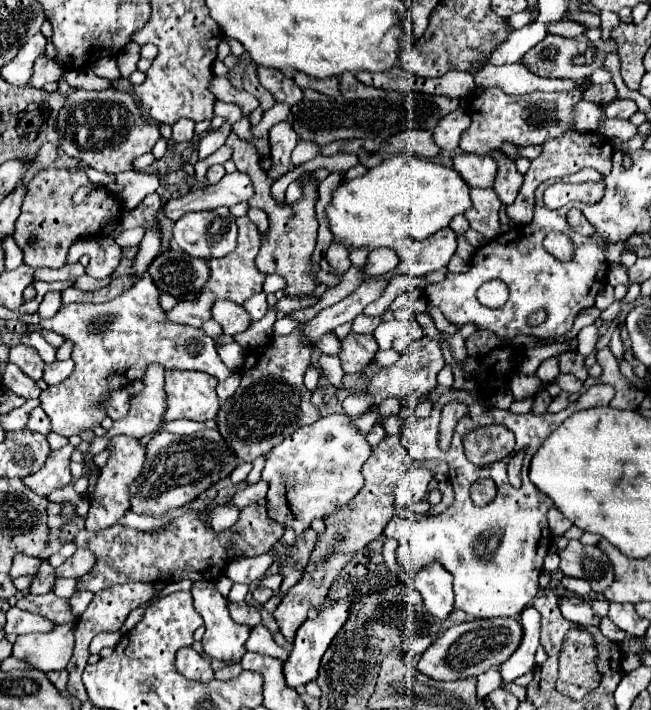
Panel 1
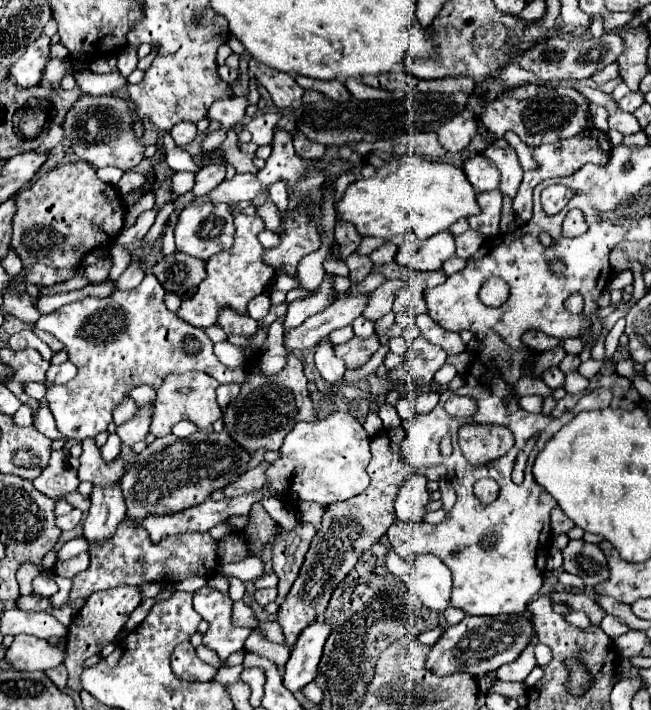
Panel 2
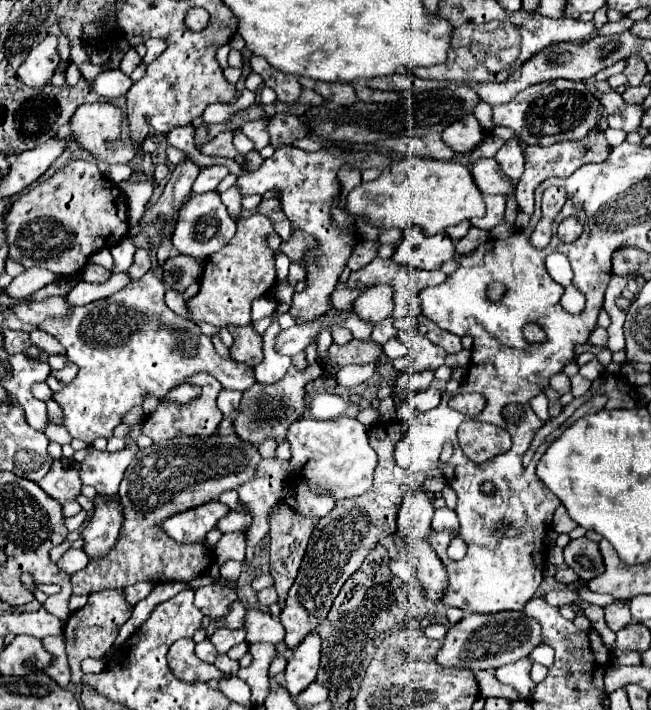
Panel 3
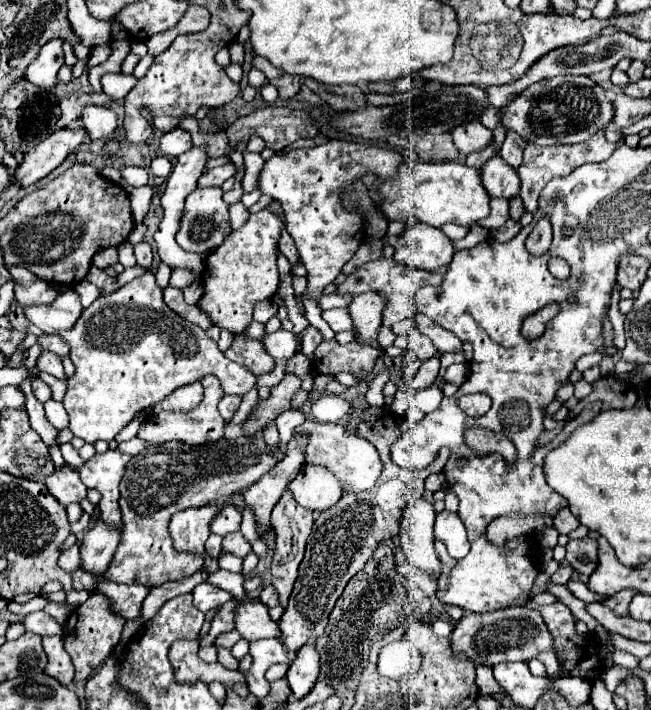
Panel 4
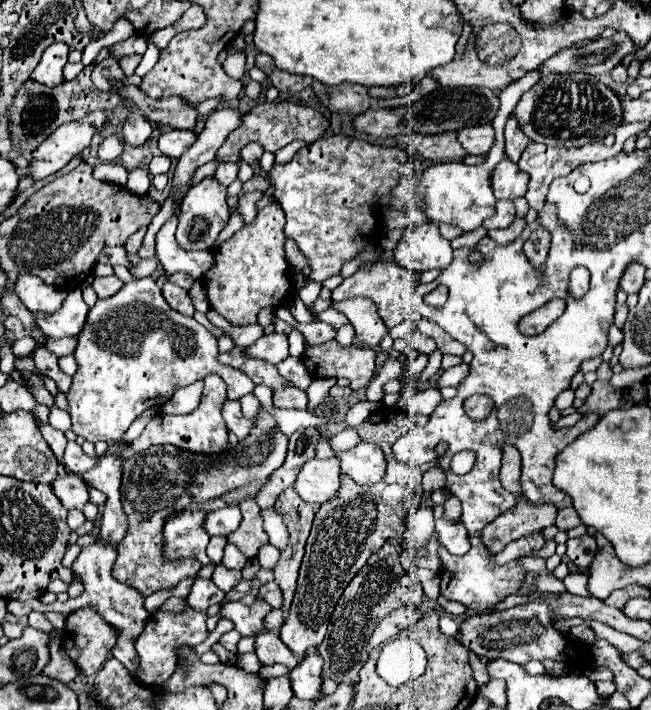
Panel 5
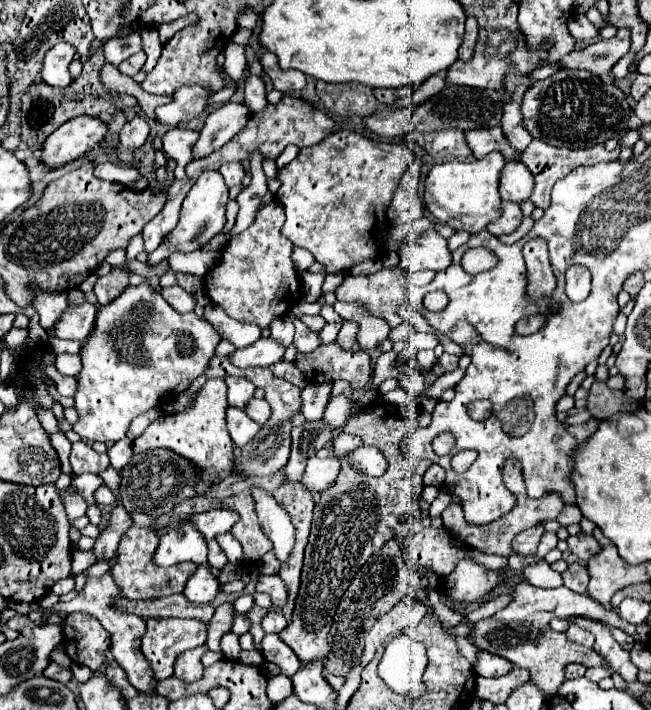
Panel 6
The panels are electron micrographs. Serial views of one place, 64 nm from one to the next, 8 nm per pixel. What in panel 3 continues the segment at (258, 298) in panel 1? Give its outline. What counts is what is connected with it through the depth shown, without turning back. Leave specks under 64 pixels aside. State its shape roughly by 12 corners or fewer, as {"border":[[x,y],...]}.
{"border":[[272,294],[252,302],[252,320],[272,316]]}

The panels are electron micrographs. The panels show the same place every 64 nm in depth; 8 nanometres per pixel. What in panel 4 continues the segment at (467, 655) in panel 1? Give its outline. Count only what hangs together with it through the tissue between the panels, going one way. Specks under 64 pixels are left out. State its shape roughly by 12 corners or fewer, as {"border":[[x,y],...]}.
{"border":[[528,608],[468,614],[452,652],[476,666],[532,660],[552,650]]}

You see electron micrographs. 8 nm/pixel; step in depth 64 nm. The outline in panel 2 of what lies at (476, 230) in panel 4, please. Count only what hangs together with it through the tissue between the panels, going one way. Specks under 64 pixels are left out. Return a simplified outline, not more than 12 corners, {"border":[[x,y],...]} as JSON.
{"border":[[468,230],[456,236],[456,256],[468,260],[484,236]]}

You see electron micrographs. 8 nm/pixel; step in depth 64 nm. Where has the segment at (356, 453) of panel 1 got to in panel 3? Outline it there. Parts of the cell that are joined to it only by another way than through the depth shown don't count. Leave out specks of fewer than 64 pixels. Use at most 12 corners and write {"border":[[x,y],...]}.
{"border":[[346,414],[302,418],[290,476],[332,498],[372,486],[376,452]]}

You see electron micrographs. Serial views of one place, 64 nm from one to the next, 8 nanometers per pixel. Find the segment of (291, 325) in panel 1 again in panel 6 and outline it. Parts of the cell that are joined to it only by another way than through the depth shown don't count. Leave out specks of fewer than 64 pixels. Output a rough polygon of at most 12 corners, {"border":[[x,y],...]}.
{"border":[[348,130],[278,170],[324,274],[378,258],[408,146]]}

